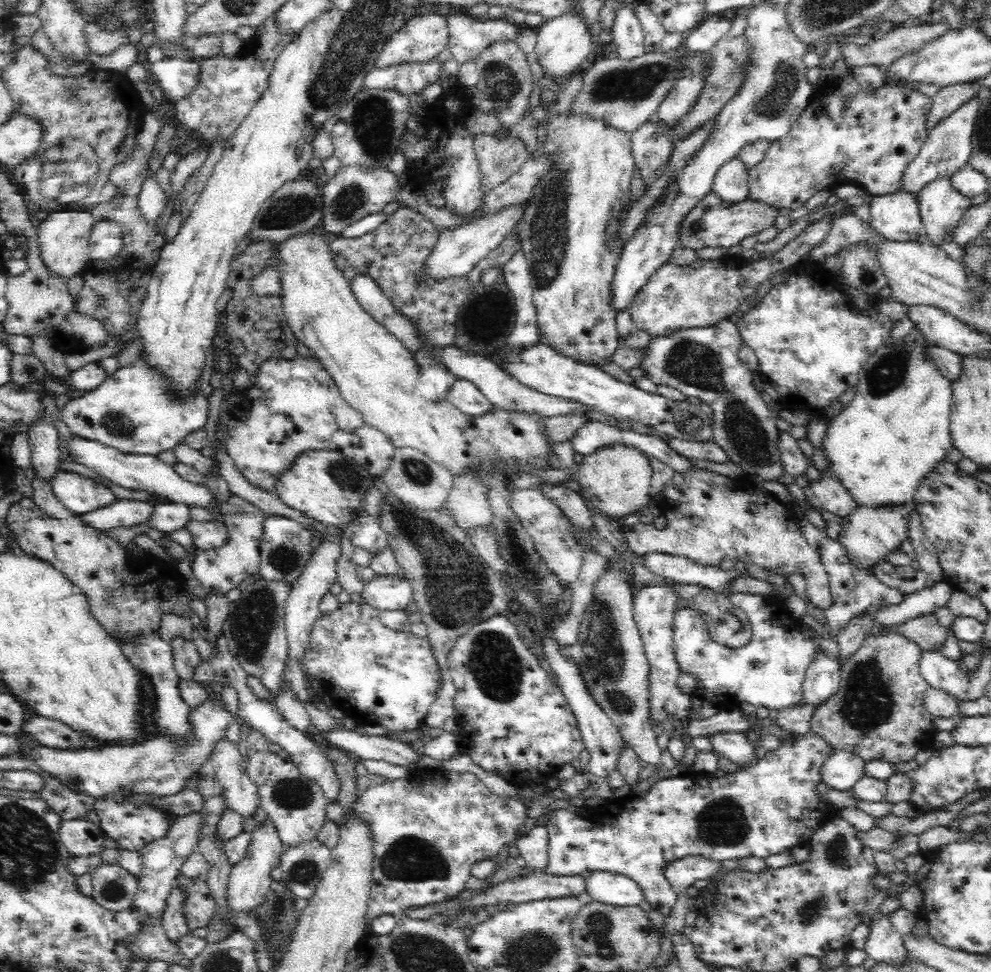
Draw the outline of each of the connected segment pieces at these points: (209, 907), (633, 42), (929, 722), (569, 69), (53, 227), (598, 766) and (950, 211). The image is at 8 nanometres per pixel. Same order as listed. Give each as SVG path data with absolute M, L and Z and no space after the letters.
M179 873L172 882L174 889L180 891L182 897L182 917L190 930L208 926L210 914L214 912L217 901L205 878L188 878Z
M628 7L618 12L611 30L614 43L618 49L612 53L621 62L630 62L647 54L644 47L644 34L636 14Z
M900 635L866 637L853 658L841 668L838 692L811 715L810 732L824 742L827 749L841 749L863 761L881 760L892 766L912 762L920 750L935 752L934 735L939 731L938 717L930 714L922 702L924 690L930 686L918 672L921 651L917 644Z
M580 4L573 6L566 13L545 20L536 30L538 42L536 53L546 76L554 80L564 75L573 74L578 69L586 67L593 52L594 37L590 34L586 18L579 10Z
M48 207L46 218L37 227L41 255L48 267L68 279L82 274L86 262L91 260L89 238L95 224L90 210Z
M550 627L545 630L541 636L544 637L543 643L545 653L551 662L552 668L555 669L559 678L559 686L565 696L565 699L569 702L573 715L576 717L579 731L585 749L590 753L591 759L589 760L587 769L596 776L602 776L607 778L609 774L617 770L618 759L620 755L626 752L625 740L619 731L619 728L608 718L608 715L602 711L602 709L594 702L594 699L584 689L582 685L582 677L580 677L579 669L576 665L572 664L572 661L566 661L562 655L560 655L559 649L556 649L556 645L548 639Z
M950 176L930 180L915 196L925 231L937 244L941 244L939 235L942 230L958 222L962 214L972 206L970 198L952 184Z

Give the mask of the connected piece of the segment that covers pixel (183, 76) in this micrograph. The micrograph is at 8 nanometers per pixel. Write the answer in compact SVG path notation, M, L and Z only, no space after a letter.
M170 57L148 66L149 72L154 78L154 82L163 90L164 98L172 102L180 102L189 94L194 92L197 84L200 82L201 69L200 63L196 60L180 59L179 57Z

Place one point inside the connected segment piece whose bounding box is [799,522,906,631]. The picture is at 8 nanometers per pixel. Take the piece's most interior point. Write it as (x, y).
(855, 590)

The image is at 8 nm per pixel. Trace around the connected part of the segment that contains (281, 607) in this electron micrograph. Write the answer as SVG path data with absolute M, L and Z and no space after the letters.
M264 577L254 581L241 592L241 598L230 602L230 614L224 621L222 635L227 640L229 651L236 657L241 668L250 676L260 678L274 696L279 696L278 678L282 674L288 654L285 630L286 602L293 587L291 580L266 580Z

